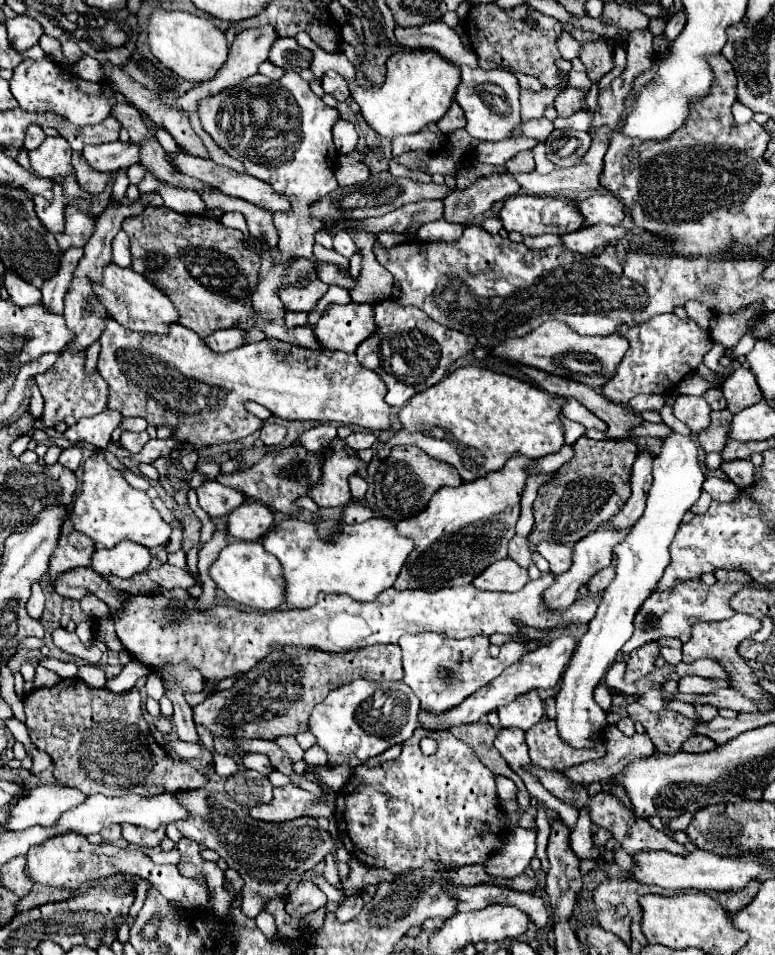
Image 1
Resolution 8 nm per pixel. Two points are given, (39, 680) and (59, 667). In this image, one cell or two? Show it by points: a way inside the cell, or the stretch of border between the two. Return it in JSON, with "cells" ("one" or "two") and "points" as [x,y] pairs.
{"cells":"two","points":[[35,663],[42,665],[42,667],[49,669],[51,672],[56,673],[56,675],[59,675],[61,677],[61,679]]}

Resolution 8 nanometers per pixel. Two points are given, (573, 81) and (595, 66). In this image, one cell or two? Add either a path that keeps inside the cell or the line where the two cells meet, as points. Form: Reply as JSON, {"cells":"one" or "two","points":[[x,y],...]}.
{"cells":"two","points":[[579,59],[584,64],[585,72],[587,73],[589,80],[593,84]]}

